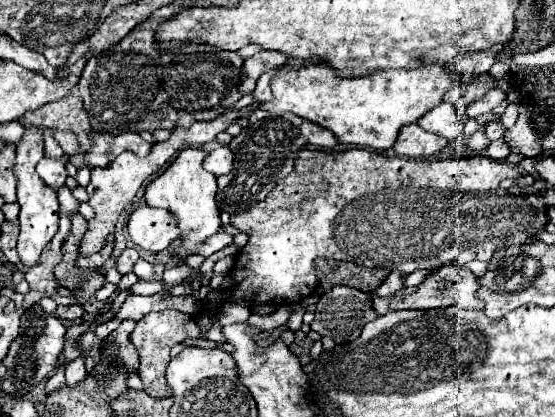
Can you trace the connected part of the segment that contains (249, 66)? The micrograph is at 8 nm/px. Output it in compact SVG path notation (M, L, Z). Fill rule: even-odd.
M261 50L259 54L251 56L245 60L243 64L243 84L241 84L241 92L251 92L255 90L255 84L259 80L259 76L271 68L277 68L281 64L285 64L289 58L275 52L275 50Z

